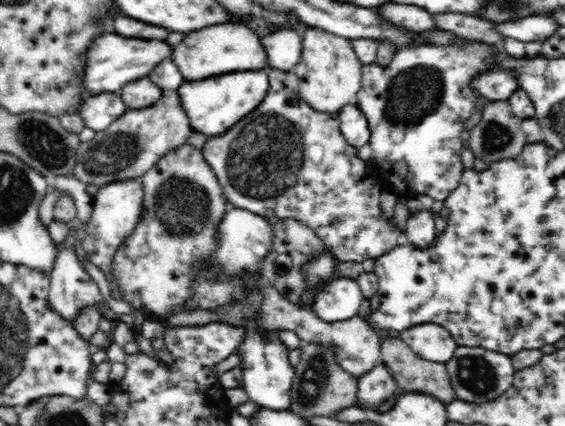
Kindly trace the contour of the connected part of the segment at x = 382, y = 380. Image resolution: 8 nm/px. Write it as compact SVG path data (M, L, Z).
M379 363L373 370L359 378L358 381L357 400L364 407L379 405L379 403L389 400L393 395L400 392L395 378L393 378L385 363Z

